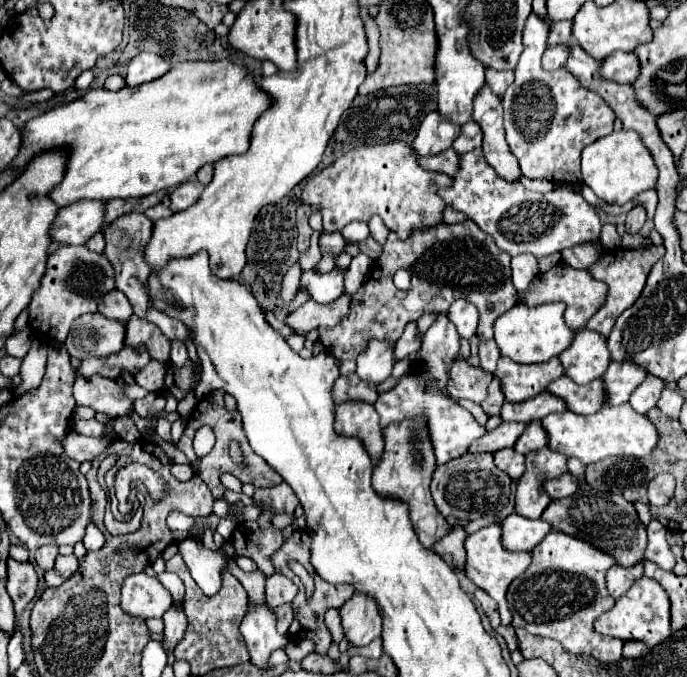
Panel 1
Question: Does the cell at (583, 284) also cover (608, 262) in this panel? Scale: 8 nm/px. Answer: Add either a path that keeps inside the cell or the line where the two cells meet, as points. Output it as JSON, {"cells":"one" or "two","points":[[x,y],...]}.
{"cells":"two","points":[[585,327],[586,322],[592,318],[597,309],[601,308],[608,293],[607,284],[593,279],[587,270]]}

